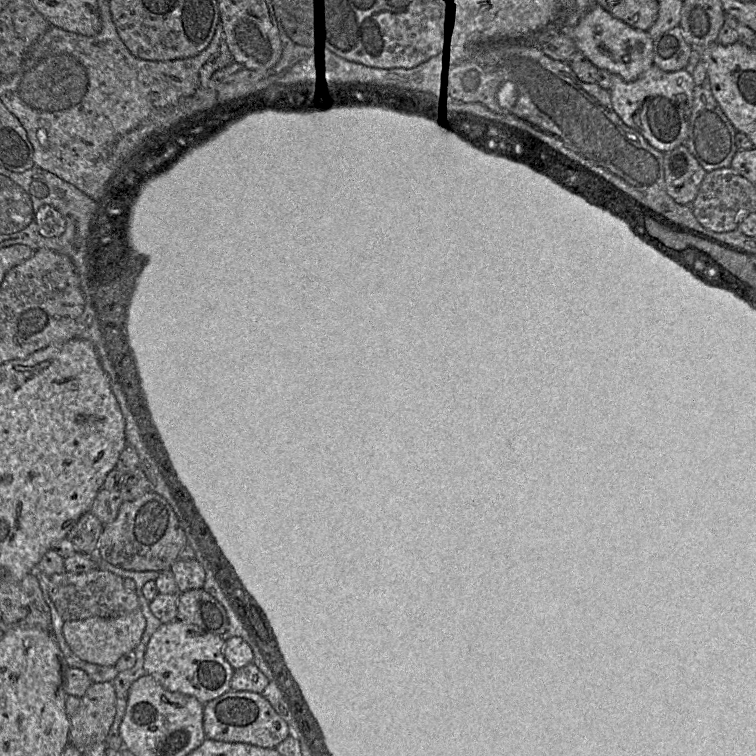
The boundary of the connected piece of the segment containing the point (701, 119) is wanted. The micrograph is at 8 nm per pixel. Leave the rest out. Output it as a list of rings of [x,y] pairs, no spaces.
[[[708,78],[702,84],[695,85],[685,145],[706,172],[731,167],[733,157],[738,151],[735,144],[736,133],[737,130],[714,98]]]

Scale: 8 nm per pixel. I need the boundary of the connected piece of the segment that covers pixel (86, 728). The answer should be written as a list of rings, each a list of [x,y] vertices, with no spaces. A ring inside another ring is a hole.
[[[112,682],[92,683],[81,697],[77,712],[70,717],[69,743],[79,750],[90,744],[106,742],[116,715],[116,692]]]

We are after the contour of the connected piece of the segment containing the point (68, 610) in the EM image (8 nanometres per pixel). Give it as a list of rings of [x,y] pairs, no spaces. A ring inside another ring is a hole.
[[[102,569],[53,574],[50,576],[48,592],[64,621],[90,617],[117,618],[139,609],[136,593],[124,587],[123,578]]]

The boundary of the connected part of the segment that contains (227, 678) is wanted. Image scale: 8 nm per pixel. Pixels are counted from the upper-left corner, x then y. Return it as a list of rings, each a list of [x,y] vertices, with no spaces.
[[[180,620],[161,623],[151,636],[144,656],[144,669],[166,690],[195,697],[202,704],[231,690],[234,669],[223,654],[221,635]]]

